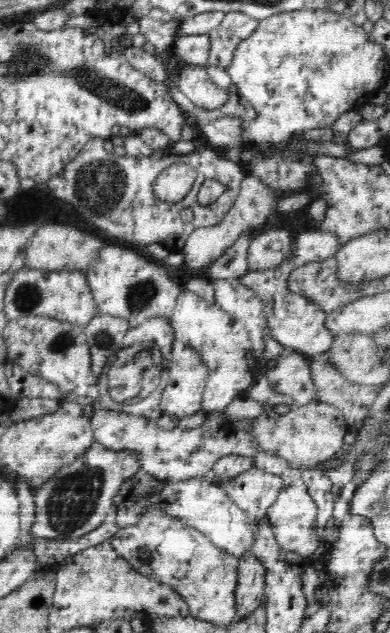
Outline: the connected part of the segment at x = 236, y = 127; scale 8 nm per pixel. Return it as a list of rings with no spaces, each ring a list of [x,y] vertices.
[[[224,116],[202,126],[207,137],[207,145],[235,148],[242,146],[243,120],[237,116]]]

